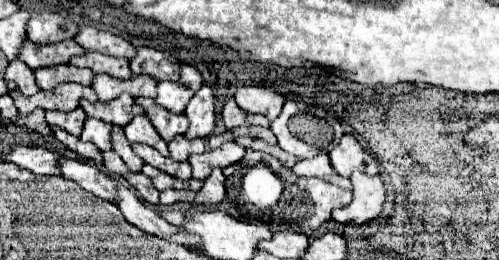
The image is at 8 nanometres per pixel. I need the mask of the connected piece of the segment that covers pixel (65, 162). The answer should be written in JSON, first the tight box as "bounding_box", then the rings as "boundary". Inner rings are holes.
{"bounding_box":[60,159,120,203],"boundary":[[[60,159],[60,167],[62,167],[62,177],[72,179],[82,189],[94,193],[96,197],[102,197],[104,201],[116,203],[116,199],[118,199],[116,189],[120,183],[116,179],[112,179],[110,175],[102,173],[94,165],[88,165],[88,163],[76,161],[76,159]]]}

